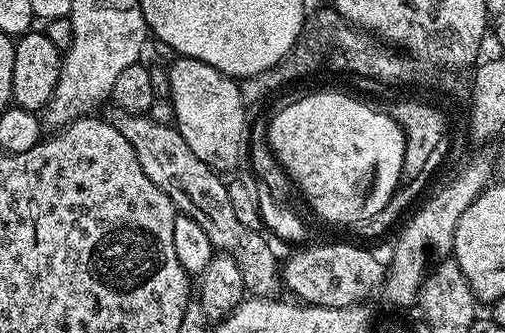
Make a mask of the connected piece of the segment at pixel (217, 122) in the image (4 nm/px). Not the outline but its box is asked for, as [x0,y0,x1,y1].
[170,57,248,173]

